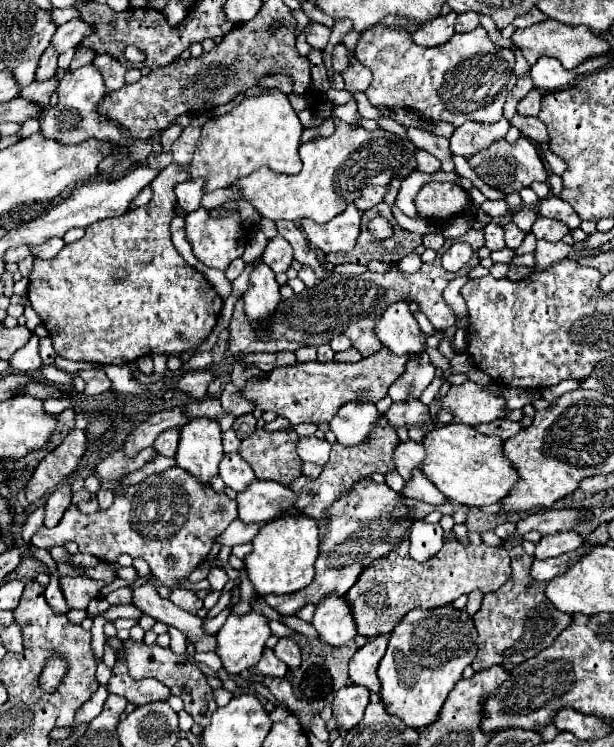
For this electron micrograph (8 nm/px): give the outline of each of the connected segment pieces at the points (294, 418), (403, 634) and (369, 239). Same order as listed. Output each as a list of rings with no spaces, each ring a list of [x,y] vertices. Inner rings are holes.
[[[382,348],[376,354],[362,358],[354,364],[338,364],[338,362],[306,362],[294,366],[280,366],[272,372],[266,372],[260,378],[250,378],[240,394],[260,408],[262,412],[274,412],[280,418],[290,420],[290,424],[322,424],[328,422],[334,412],[346,402],[378,402],[388,396],[388,388],[392,382],[404,372],[408,358],[394,356],[390,348]]]
[[[442,606],[442,608],[432,608],[432,610],[422,610],[422,608],[414,608],[410,614],[404,616],[404,620],[398,624],[398,628],[394,628],[394,632],[390,634],[390,642],[388,642],[388,650],[378,666],[378,678],[382,682],[382,692],[380,698],[386,704],[386,710],[390,714],[396,714],[404,720],[406,726],[412,728],[422,728],[432,724],[438,718],[438,712],[442,708],[442,704],[448,698],[448,692],[454,688],[454,684],[462,678],[462,672],[468,664],[472,664],[472,660],[476,658],[476,628],[474,628],[474,620],[468,616],[466,610],[456,610],[454,606]]]
[[[380,202],[378,206],[374,206],[374,208],[370,208],[370,210],[364,212],[364,216],[362,216],[362,232],[360,232],[360,236],[356,240],[356,246],[350,252],[326,254],[326,262],[332,262],[334,266],[346,264],[346,262],[352,262],[352,264],[368,264],[372,260],[394,264],[398,260],[402,260],[404,256],[412,254],[416,250],[416,246],[420,246],[420,244],[422,244],[422,236],[420,234],[414,234],[414,232],[408,232],[408,230],[402,230],[396,224],[390,206],[386,202]],[[376,216],[386,218],[386,220],[392,222],[394,234],[390,238],[378,240],[376,236],[370,236],[368,222],[372,218],[376,218]]]

